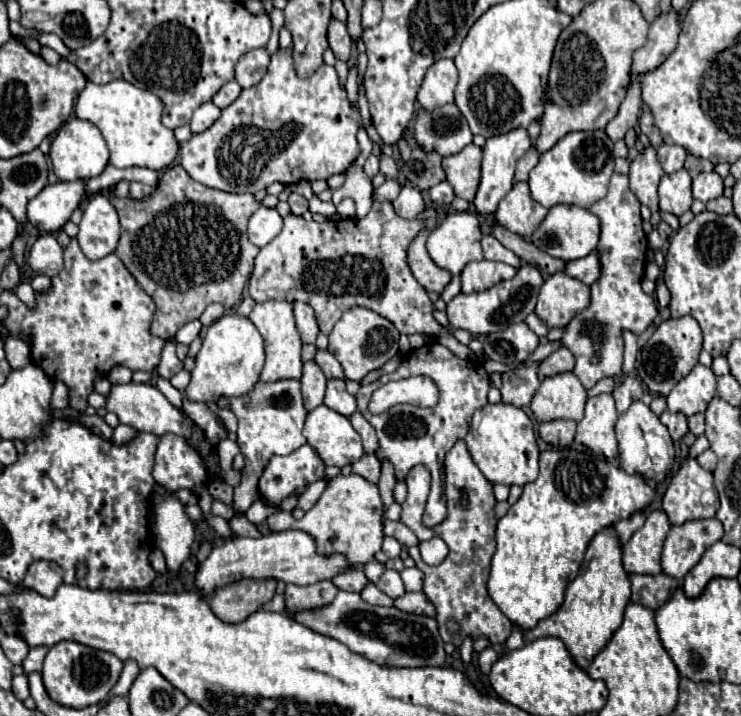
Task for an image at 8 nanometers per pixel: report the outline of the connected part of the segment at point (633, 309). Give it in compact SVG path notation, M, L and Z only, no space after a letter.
M613 173L605 199L589 207L601 219L599 255L603 265L601 279L591 287L591 305L581 311L563 333L563 345L575 355L577 365L573 373L581 379L583 387L593 387L603 377L621 373L623 365L623 331L635 335L643 333L657 315L657 305L651 295L641 291L641 277L645 271L647 237L641 229L641 203L629 189L629 177Z

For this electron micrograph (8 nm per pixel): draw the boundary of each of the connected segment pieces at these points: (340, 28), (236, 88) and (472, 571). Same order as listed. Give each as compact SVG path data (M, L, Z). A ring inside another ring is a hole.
M331 17L327 39L329 39L329 47L333 49L335 57L347 61L349 59L349 51L351 51L351 37L349 37L347 25L343 21Z
M229 81L229 83L225 83L225 85L217 91L217 95L213 97L213 103L215 103L219 109L223 109L223 107L231 105L231 103L239 97L239 93L241 93L241 85L239 85L237 81Z
M459 439L447 453L444 461L445 484L444 495L447 495L447 517L443 523L437 527L425 527L421 523L423 511L425 511L425 501L429 495L429 485L431 477L429 471L423 465L417 465L409 471L405 477L409 493L403 503L403 513L401 521L413 529L419 541L427 541L433 535L441 535L441 539L447 543L449 553L445 561L437 567L429 567L423 563L419 555L419 547L409 547L409 555L415 559L417 567L425 573L425 583L423 591L429 597L429 601L437 609L437 623L443 641L451 641L457 647L463 643L467 635L473 639L485 635L491 639L491 643L505 643L509 633L511 633L511 621L499 611L499 607L491 601L487 593L487 579L489 579L489 567L491 567L491 557L495 553L495 497L491 493L491 483L481 475L479 467L473 463L467 445L463 439ZM445 615L451 615L459 623L457 633L445 633ZM447 635L447 637L445 637Z

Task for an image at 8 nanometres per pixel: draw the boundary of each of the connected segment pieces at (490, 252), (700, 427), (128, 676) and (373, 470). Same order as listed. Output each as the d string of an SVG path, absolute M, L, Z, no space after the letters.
M485 235L481 243L483 243L485 259L489 259L489 261L503 261L503 263L515 267L515 269L521 267L521 259L513 251L505 249L493 235Z
M703 413L689 417L689 431L693 435L703 435L703 431L705 431L705 415Z
M133 659L125 661L123 673L121 673L117 685L109 691L109 697L115 697L115 695L123 695L123 697L125 697L125 695L129 693L129 689L131 689L131 685L133 685L133 681L135 681L137 675L139 675L139 667L137 667L137 663L135 663Z
M365 453L359 461L353 463L353 473L365 477L371 483L379 481L379 469L381 469L381 461L375 453L369 453L369 455Z

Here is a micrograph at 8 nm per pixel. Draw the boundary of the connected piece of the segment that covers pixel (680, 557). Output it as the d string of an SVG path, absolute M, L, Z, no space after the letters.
M693 519L685 521L683 525L671 527L663 555L661 555L661 567L667 575L675 579L683 579L689 569L693 569L701 555L723 537L723 525L721 521L713 519Z

